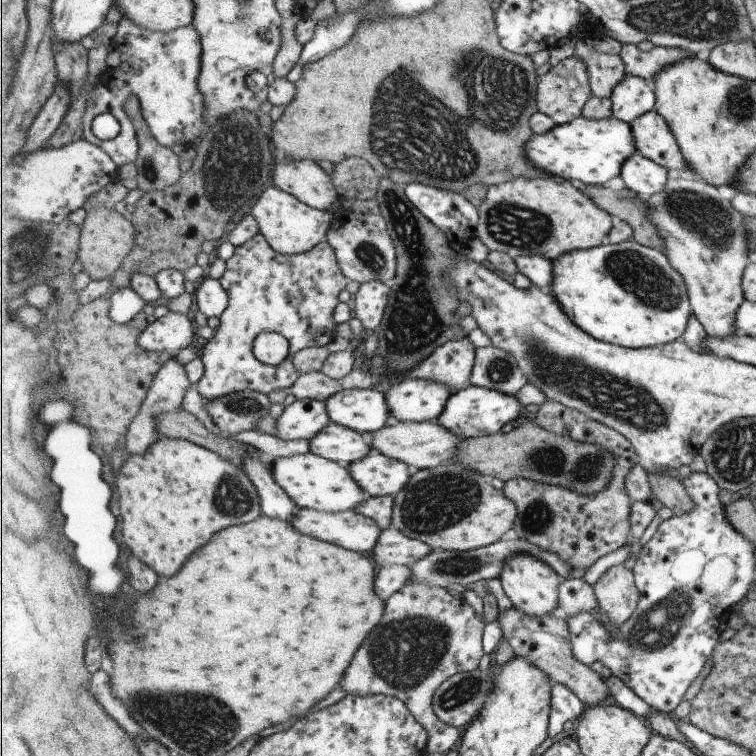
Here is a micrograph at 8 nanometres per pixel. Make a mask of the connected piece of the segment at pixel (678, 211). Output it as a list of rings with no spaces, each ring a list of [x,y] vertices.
[[[671,178],[663,192],[657,192],[645,202],[653,208],[649,214],[653,224],[657,226],[661,238],[665,240],[665,251],[670,258],[671,266],[679,270],[685,278],[692,310],[701,320],[708,336],[715,338],[728,338],[739,334],[738,312],[746,302],[742,290],[742,277],[746,267],[755,259],[753,250],[746,242],[746,216],[739,214],[731,206],[733,192],[729,189],[715,188],[705,180],[693,178]]]

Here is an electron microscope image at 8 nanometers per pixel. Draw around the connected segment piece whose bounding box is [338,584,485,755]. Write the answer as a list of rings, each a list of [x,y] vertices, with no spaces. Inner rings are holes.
[[[408,584],[386,602],[386,614],[383,620],[379,622],[377,629],[365,638],[358,654],[355,654],[355,660],[351,662],[346,674],[343,674],[343,680],[338,688],[351,696],[385,694],[385,696],[394,696],[403,700],[410,707],[415,718],[418,718],[418,721],[427,729],[429,734],[427,751],[442,752],[445,755],[457,749],[464,730],[439,720],[432,706],[432,699],[443,682],[451,680],[456,674],[479,668],[481,658],[485,656],[483,632],[485,632],[483,618],[467,600],[463,600],[463,597],[457,598],[449,594],[445,588],[437,588],[437,586]]]

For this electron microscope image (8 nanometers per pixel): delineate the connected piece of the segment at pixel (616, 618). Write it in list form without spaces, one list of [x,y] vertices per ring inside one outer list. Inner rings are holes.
[[[623,563],[607,569],[598,578],[594,590],[601,610],[605,610],[615,627],[625,624],[638,609],[641,592],[635,582],[635,572]]]

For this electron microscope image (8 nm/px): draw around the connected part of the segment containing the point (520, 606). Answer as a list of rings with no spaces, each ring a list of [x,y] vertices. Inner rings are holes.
[[[529,552],[515,554],[505,562],[500,579],[507,596],[513,602],[513,606],[517,610],[521,610],[523,614],[527,614],[531,618],[541,618],[541,616],[559,612],[560,586],[563,579],[555,568],[551,568],[547,564],[547,560],[531,556]]]

